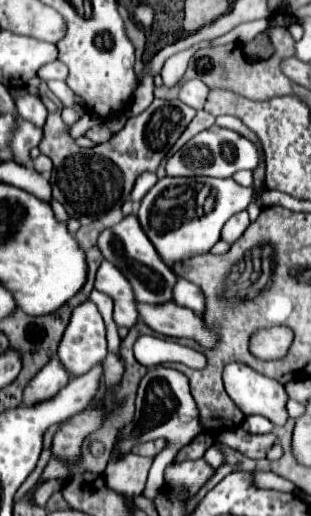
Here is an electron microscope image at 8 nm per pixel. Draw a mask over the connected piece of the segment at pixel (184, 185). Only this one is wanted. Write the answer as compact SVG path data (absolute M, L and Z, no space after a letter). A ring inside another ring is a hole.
M161 178L141 200L137 212L139 224L153 242L155 250L161 254L163 262L173 266L173 262L185 260L193 254L209 252L221 238L225 222L245 210L253 200L253 188L239 186L233 178Z

